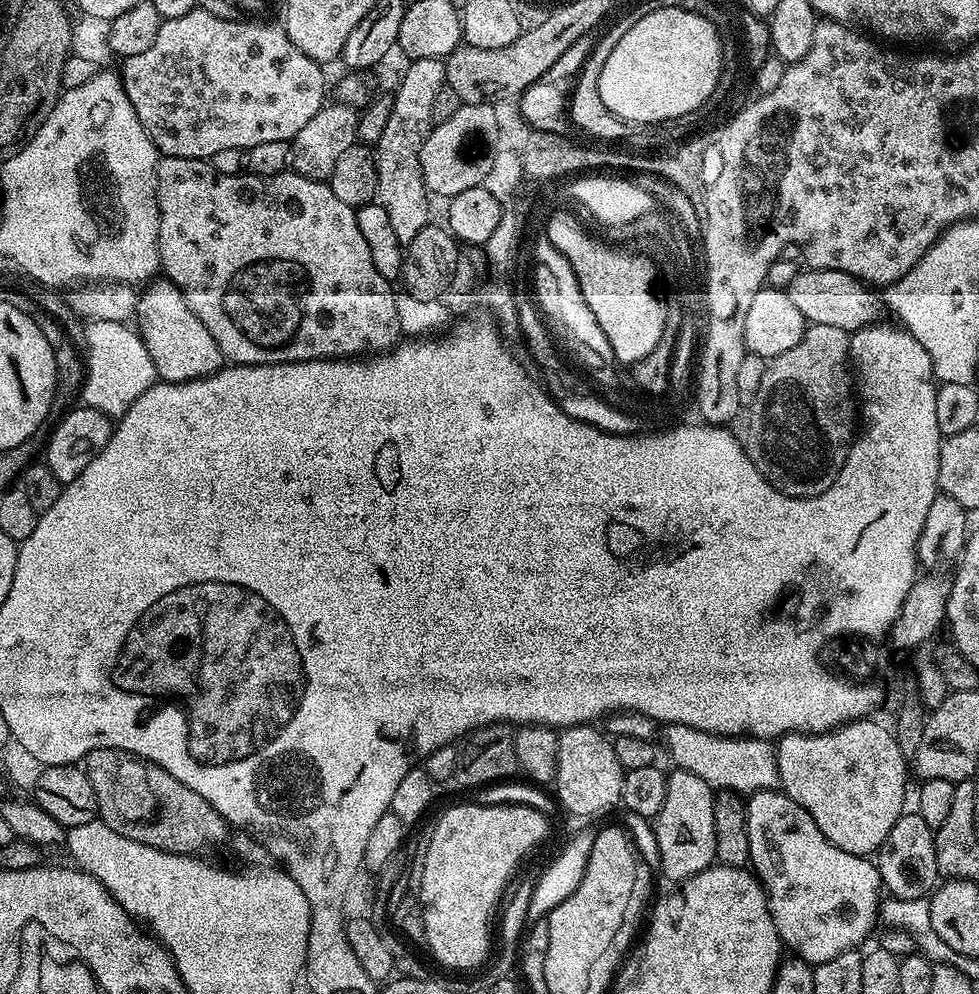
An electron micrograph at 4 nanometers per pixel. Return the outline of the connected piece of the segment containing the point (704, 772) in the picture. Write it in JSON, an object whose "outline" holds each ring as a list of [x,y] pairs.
{"outline":[[[670,724],[663,729],[662,740],[676,768],[702,778],[714,790],[751,794],[780,788],[776,744],[756,736],[719,736],[690,726]]]}

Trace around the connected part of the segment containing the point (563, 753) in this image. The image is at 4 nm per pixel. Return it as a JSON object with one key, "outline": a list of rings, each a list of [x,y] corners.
{"outline":[[[576,724],[558,735],[558,766],[554,789],[560,804],[572,816],[604,816],[618,808],[624,767],[614,755],[612,740],[599,727]]]}

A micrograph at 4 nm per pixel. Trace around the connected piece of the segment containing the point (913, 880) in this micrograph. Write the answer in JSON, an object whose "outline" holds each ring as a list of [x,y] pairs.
{"outline":[[[915,810],[905,811],[894,822],[894,830],[886,834],[874,863],[880,872],[880,883],[889,897],[897,900],[931,897],[941,879],[936,857],[936,833]]]}

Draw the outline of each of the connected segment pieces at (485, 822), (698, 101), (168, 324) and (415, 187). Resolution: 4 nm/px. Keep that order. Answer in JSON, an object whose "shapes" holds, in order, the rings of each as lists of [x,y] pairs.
{"shapes":[[[[469,802],[469,804],[456,804],[453,806],[453,808],[446,809],[445,812],[437,818],[436,825],[433,826],[432,833],[430,833],[428,836],[428,849],[426,849],[424,852],[424,869],[420,868],[418,872],[421,880],[419,904],[420,907],[423,908],[423,914],[426,916],[426,931],[428,931],[432,936],[432,946],[427,950],[430,953],[431,958],[433,957],[440,964],[445,964],[445,966],[448,968],[476,968],[480,963],[483,962],[484,959],[487,958],[488,939],[490,939],[491,936],[494,936],[494,930],[492,934],[492,915],[494,915],[495,912],[498,912],[498,909],[501,907],[501,904],[496,900],[496,892],[500,892],[500,884],[504,884],[504,876],[508,876],[508,872],[518,872],[518,869],[521,867],[520,859],[522,859],[523,856],[526,855],[527,852],[530,851],[531,848],[534,847],[544,835],[547,834],[548,820],[546,817],[544,817],[544,815],[545,813],[541,811],[541,809],[527,808],[527,806],[524,804],[478,804],[475,802]]],[[[656,8],[645,11],[628,33],[614,46],[598,78],[598,94],[611,115],[629,122],[677,119],[702,106],[711,96],[720,76],[721,40],[715,25],[696,10]]],[[[153,279],[139,293],[139,297],[140,305],[136,311],[138,331],[154,362],[156,375],[163,383],[181,384],[201,380],[220,371],[225,358],[218,350],[218,342],[210,338],[210,330],[206,330],[206,326],[198,322],[198,314],[190,310],[186,298],[171,280]]],[[[413,60],[405,76],[394,89],[392,109],[384,120],[380,141],[374,144],[376,169],[378,170],[378,202],[390,217],[390,227],[394,229],[401,246],[406,246],[430,223],[428,200],[430,193],[422,178],[420,155],[429,132],[434,125],[434,98],[445,85],[446,70],[444,60]]]]}

